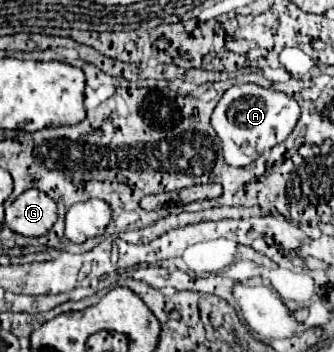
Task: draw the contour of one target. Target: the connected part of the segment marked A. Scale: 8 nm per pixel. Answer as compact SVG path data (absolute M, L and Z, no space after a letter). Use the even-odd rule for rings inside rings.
M244 83L230 87L222 95L212 113L212 127L222 141L226 163L232 167L246 167L254 163L258 155L282 143L296 127L298 117L300 117L300 107L294 97L258 87L254 83Z

